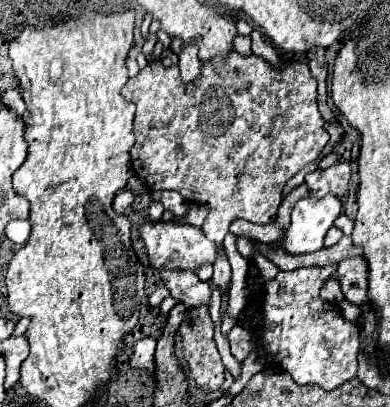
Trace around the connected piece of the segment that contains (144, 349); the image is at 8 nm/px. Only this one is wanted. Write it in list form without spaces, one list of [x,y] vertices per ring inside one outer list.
[[[143,338],[139,342],[135,342],[135,350],[131,356],[131,366],[139,368],[141,372],[153,372],[155,364],[153,364],[153,352],[155,352],[155,338]]]

